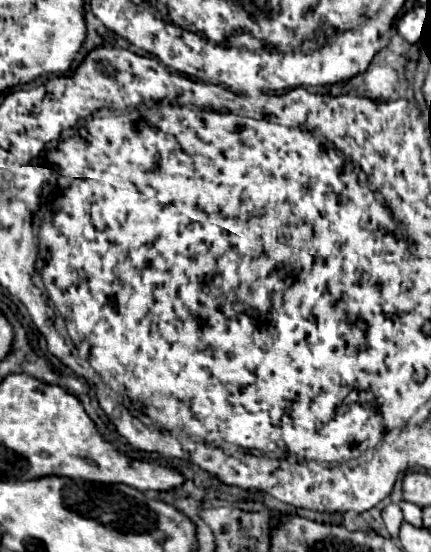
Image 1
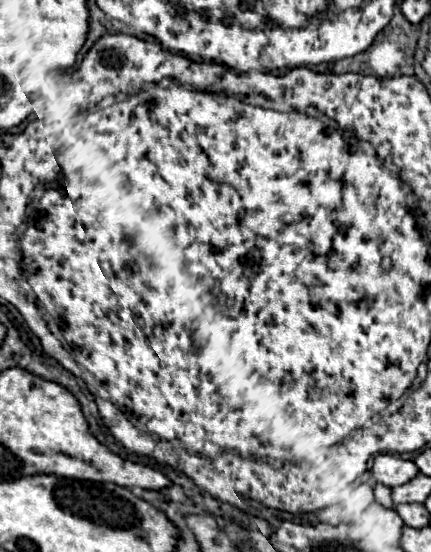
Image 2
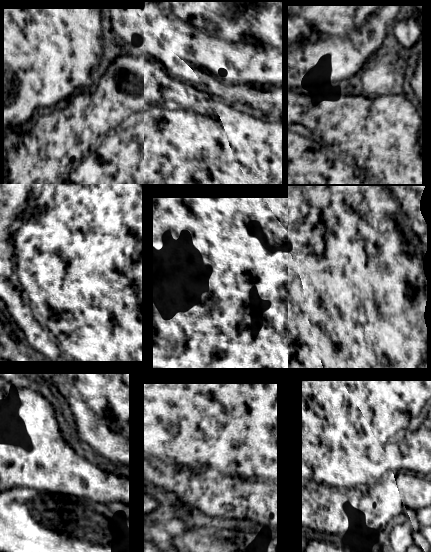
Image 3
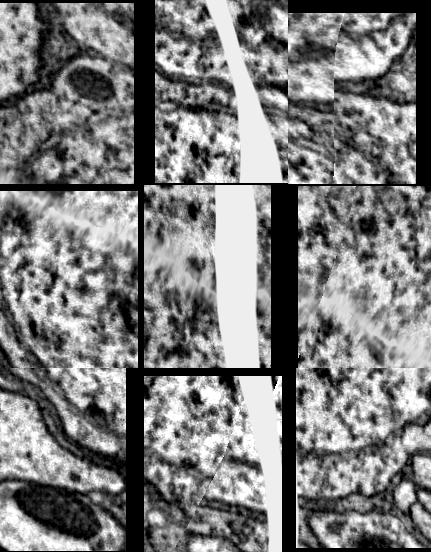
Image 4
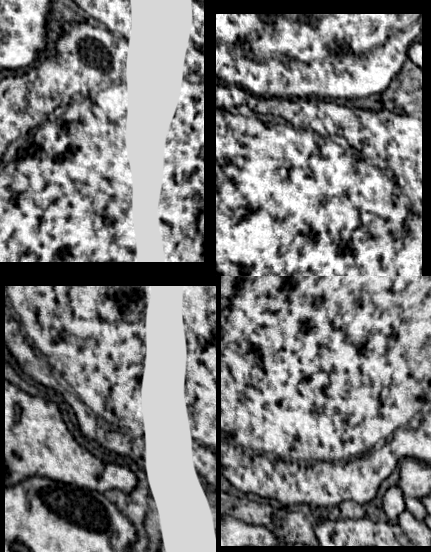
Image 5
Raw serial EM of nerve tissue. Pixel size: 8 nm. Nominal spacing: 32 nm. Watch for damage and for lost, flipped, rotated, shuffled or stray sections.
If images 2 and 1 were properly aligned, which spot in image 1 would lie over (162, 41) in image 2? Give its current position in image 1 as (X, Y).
(161, 59)

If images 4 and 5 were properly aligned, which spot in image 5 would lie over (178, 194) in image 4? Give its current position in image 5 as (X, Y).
(229, 198)

